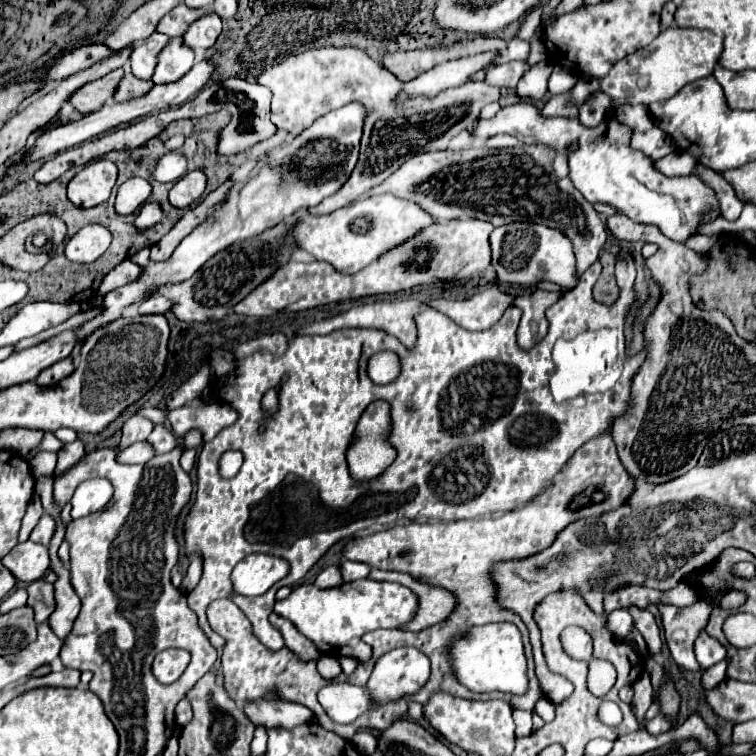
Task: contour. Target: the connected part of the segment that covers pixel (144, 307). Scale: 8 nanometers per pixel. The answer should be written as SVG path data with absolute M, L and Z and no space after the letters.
M155 293L153 297L149 297L147 301L143 301L141 305L139 305L139 313L141 315L149 315L149 313L167 313L171 309L171 301L167 301L163 295L159 295L159 293Z

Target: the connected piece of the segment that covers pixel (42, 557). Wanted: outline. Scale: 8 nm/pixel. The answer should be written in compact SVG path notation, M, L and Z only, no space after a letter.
M33 541L19 543L1 561L19 581L25 581L25 583L41 579L49 569L47 547Z

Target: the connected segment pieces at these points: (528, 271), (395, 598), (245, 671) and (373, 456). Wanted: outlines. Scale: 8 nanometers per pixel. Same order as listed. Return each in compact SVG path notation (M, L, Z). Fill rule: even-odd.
M511 223L495 227L495 231L491 233L491 249L493 249L493 267L497 271L499 281L519 285L535 285L539 281L551 281L567 291L573 287L573 283L577 283L573 243L569 241L569 237L561 235L561 231L553 231L551 227L537 223Z
M357 579L333 589L319 589L315 585L297 587L287 599L275 603L275 613L289 619L301 635L311 639L315 647L331 657L353 657L361 662L372 655L372 648L361 641L363 633L373 629L397 629L409 623L417 613L417 595L399 583Z
M217 599L209 605L207 609L207 619L211 623L211 627L227 639L225 647L223 647L223 655L221 655L221 673L223 673L223 685L227 689L227 693L231 695L231 699L235 703L245 703L247 699L261 699L265 691L275 691L281 695L281 699L285 701L293 701L293 703L301 703L305 707L309 707L317 716L319 725L323 725L325 729L341 735L343 739L351 739L359 729L385 729L389 727L393 721L397 721L395 713L391 709L383 709L381 711L367 711L365 715L357 717L353 723L347 725L337 725L329 719L328 715L323 711L321 703L317 701L317 691L321 687L327 685L325 679L317 679L317 669L313 661L301 661L297 659L297 655L293 655L293 651L289 651L287 647L279 649L279 651L269 651L265 645L261 645L255 635L251 633L251 623L249 619L241 613L241 609L237 609L237 605L231 599Z
M375 401L363 411L355 429L355 437L347 449L347 463L353 479L369 481L381 475L393 463L395 449L389 443L389 435L391 435L391 407L385 401Z

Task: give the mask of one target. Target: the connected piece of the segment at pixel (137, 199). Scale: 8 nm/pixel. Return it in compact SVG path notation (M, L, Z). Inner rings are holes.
M139 182L139 184L123 183L118 190L115 200L115 210L121 215L131 215L139 209L152 192L150 184Z

